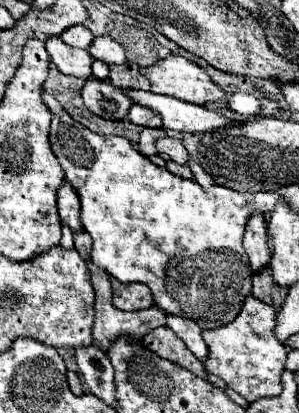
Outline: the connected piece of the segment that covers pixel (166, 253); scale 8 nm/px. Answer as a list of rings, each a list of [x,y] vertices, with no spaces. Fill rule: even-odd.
[[[42,92],[42,102],[48,106],[48,110],[52,112],[52,126],[50,126],[50,144],[52,144],[52,150],[54,150],[54,156],[58,158],[62,170],[66,172],[66,180],[76,188],[78,192],[78,198],[80,198],[80,204],[82,204],[82,214],[80,214],[80,220],[84,224],[84,230],[92,236],[94,240],[94,246],[92,246],[92,262],[100,268],[104,268],[108,274],[112,274],[114,278],[118,278],[120,282],[124,284],[130,284],[130,282],[144,282],[152,294],[154,294],[154,304],[158,308],[162,308],[164,312],[168,314],[176,314],[180,318],[190,318],[194,322],[198,322],[200,328],[218,328],[218,326],[224,326],[228,322],[232,322],[238,312],[242,310],[244,306],[244,300],[250,292],[232,292],[232,282],[238,282],[238,280],[248,280],[248,256],[242,248],[242,236],[244,236],[244,228],[246,228],[246,222],[248,222],[248,216],[250,214],[268,214],[272,212],[276,202],[279,198],[276,198],[276,190],[273,191],[258,191],[256,194],[242,194],[242,192],[236,192],[236,190],[230,190],[226,186],[212,186],[208,190],[204,190],[198,182],[194,180],[184,180],[184,178],[178,178],[174,174],[170,174],[166,168],[158,168],[156,164],[152,164],[144,154],[140,154],[126,138],[122,136],[96,136],[92,130],[88,130],[86,126],[78,124],[76,120],[72,120],[72,116],[58,104],[58,100],[46,92]]]

